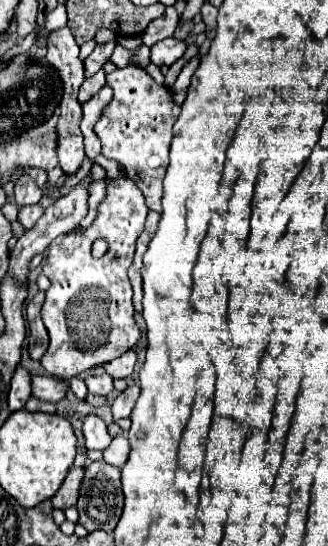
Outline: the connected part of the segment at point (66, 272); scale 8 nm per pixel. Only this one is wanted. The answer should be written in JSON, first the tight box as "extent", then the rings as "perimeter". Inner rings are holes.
{"extent":[40,179,146,379],"perimeter":[[[106,179],[106,197],[98,205],[94,223],[82,233],[64,233],[48,245],[42,273],[50,279],[50,289],[42,305],[42,319],[50,333],[50,347],[40,363],[50,375],[68,379],[106,365],[132,349],[140,339],[126,271],[132,265],[134,245],[144,231],[146,215],[144,195],[132,179]],[[96,239],[108,243],[108,251],[100,259],[92,257],[92,243]]]}

